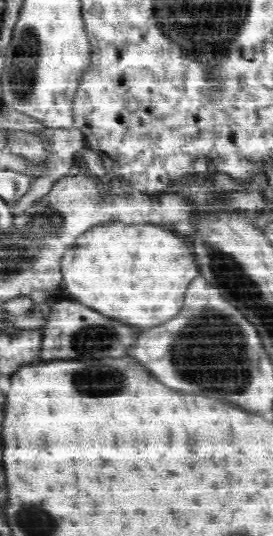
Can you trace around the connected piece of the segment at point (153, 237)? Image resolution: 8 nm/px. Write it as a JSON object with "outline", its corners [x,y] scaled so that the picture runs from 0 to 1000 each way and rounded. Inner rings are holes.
{"outline":[[[425,416],[322,429],[234,476],[223,506],[234,507],[231,519],[242,522],[242,545],[300,571],[344,575],[359,586],[498,616],[549,612],[637,593],[667,575],[689,530],[733,511],[703,466],[645,437],[619,424],[557,418]]]}

